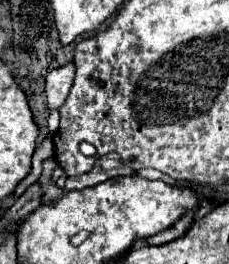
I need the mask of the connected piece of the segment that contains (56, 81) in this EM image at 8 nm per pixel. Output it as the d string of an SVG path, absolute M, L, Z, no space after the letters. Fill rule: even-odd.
M65 64L47 74L45 94L47 94L47 104L51 110L59 110L63 106L63 102L67 100L71 84L73 84L73 76L75 76L73 64Z

